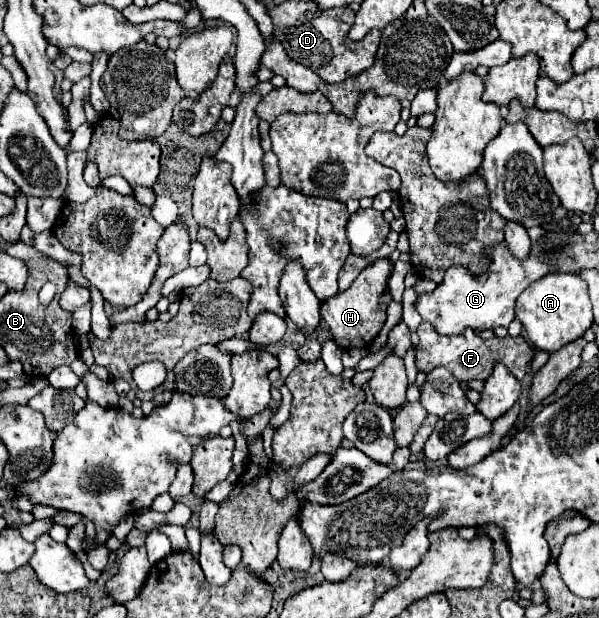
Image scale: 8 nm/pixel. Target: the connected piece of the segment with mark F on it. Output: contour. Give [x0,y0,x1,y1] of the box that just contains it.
[416,322,534,382]

